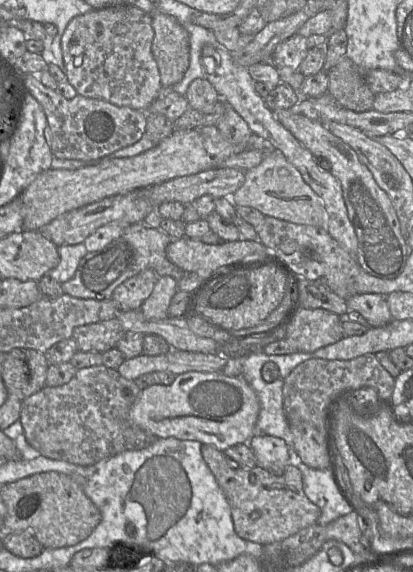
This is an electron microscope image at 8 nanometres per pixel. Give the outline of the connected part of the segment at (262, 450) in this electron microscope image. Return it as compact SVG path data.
M254 435L248 442L260 466L272 473L282 472L289 465L286 442L269 435Z

